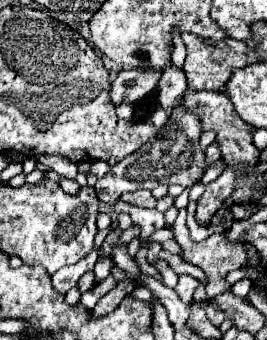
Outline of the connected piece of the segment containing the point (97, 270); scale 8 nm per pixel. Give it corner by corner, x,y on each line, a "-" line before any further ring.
98,256
98,262
94,266
94,274
96,274
96,280
104,280
106,276
110,276
110,270
112,270
114,262
108,258
108,256

